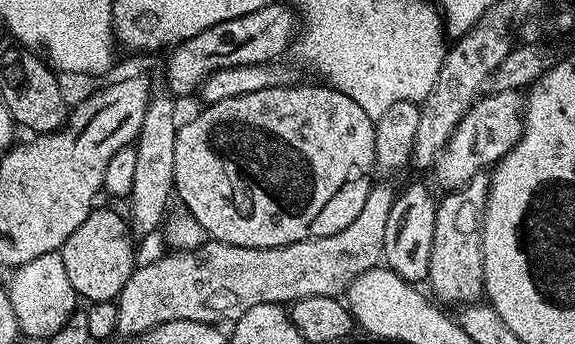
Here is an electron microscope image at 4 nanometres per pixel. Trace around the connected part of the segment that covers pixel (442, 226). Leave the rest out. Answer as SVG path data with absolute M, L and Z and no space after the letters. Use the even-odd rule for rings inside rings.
M482 174L471 178L471 182L459 189L446 191L444 195L437 200L435 242L431 242L431 270L427 284L433 287L432 295L446 305L475 304L485 296L481 229L489 197L489 176Z

